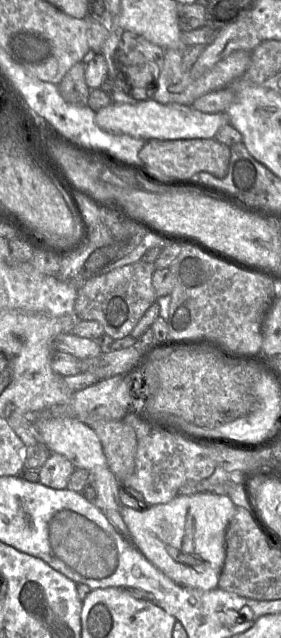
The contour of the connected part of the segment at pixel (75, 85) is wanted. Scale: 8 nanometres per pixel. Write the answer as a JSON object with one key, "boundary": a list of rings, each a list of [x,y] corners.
{"boundary":[[[89,50],[82,62],[75,64],[57,85],[64,100],[75,106],[85,106],[88,102],[90,88],[86,83],[86,65],[95,56],[93,50]]]}

